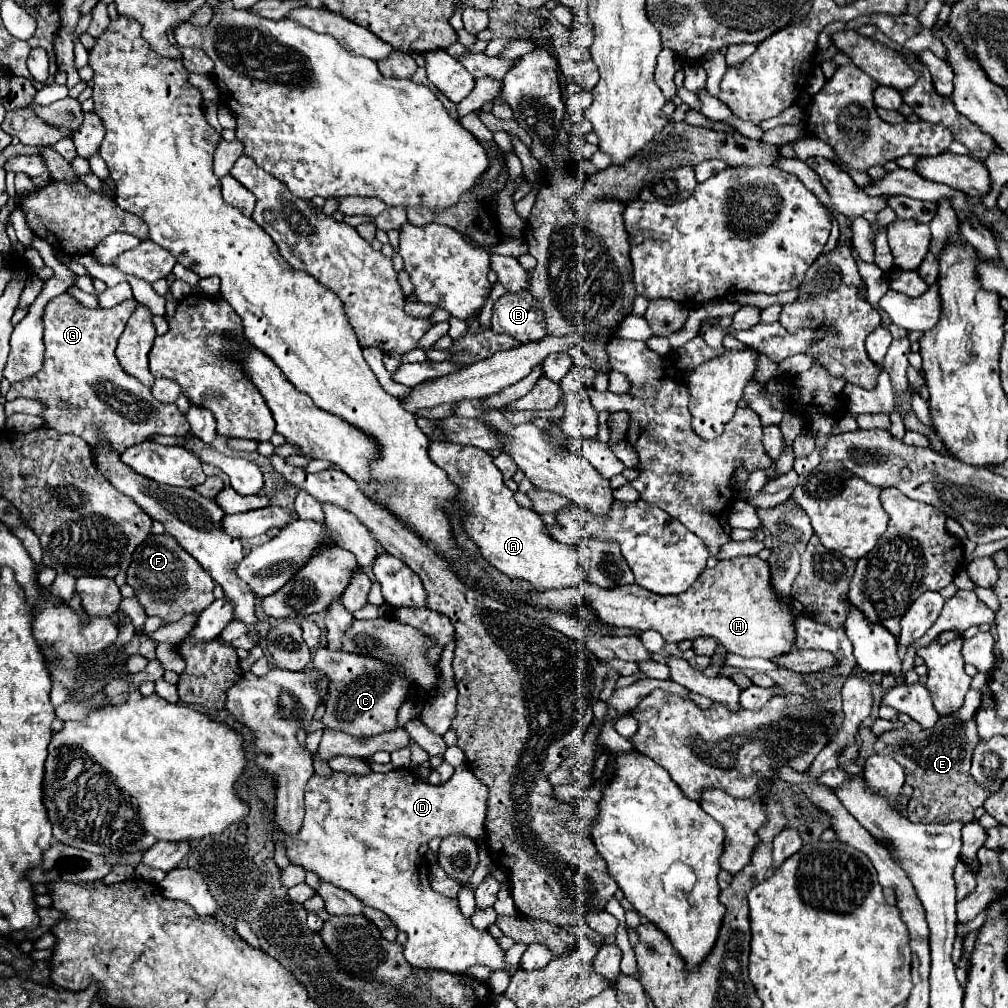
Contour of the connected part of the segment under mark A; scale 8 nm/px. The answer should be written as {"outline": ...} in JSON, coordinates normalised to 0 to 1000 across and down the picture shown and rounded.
{"outline":[[[428,438],[426,440],[426,452],[428,456],[443,468],[447,478],[455,482],[455,498],[461,500],[461,506],[467,508],[467,512],[461,514],[461,526],[469,534],[469,538],[477,544],[479,554],[491,562],[495,567],[503,569],[505,573],[515,573],[527,579],[529,587],[541,587],[551,583],[564,583],[564,581],[576,581],[582,579],[580,567],[574,562],[574,548],[570,542],[557,540],[551,534],[547,534],[541,526],[541,518],[537,512],[527,506],[519,504],[511,498],[511,490],[501,482],[499,472],[495,470],[493,462],[489,460],[489,452],[481,446],[469,444],[469,442],[455,442],[455,440],[439,440],[439,438]]]}

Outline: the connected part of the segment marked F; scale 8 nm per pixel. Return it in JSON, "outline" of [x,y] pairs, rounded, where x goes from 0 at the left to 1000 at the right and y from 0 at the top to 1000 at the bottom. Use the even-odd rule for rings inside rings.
{"outline":[[[150,530],[134,544],[126,563],[126,579],[134,583],[146,611],[160,611],[164,619],[180,615],[186,607],[199,607],[213,595],[211,573],[178,542],[178,538],[174,538],[172,532],[166,530]]]}

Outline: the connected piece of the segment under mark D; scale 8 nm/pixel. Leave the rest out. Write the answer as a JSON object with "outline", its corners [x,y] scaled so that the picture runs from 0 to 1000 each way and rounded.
{"outline":[[[453,760],[447,774],[438,780],[420,776],[404,762],[388,764],[384,768],[368,766],[364,770],[330,766],[330,770],[320,772],[311,768],[303,782],[303,813],[297,829],[289,831],[279,825],[279,831],[285,839],[289,855],[301,859],[303,863],[311,863],[318,873],[352,887],[360,897],[382,905],[394,923],[404,927],[400,948],[408,958],[432,960],[447,966],[461,966],[469,958],[507,962],[501,954],[501,942],[495,940],[493,933],[483,923],[473,923],[467,913],[457,907],[453,893],[434,887],[424,873],[424,859],[414,859],[414,855],[424,855],[416,847],[418,837],[445,827],[463,827],[473,833],[481,825],[483,788],[485,782],[463,760]]]}

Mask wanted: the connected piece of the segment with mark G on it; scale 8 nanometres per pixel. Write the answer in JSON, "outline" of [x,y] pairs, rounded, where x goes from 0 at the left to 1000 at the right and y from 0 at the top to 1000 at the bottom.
{"outline":[[[68,292],[53,296],[45,304],[43,313],[43,367],[27,379],[11,381],[5,395],[33,395],[45,401],[41,415],[47,425],[61,431],[76,431],[88,442],[108,442],[118,450],[126,442],[140,440],[150,433],[186,431],[189,423],[176,401],[166,401],[152,395],[150,387],[136,375],[128,373],[114,353],[116,337],[122,331],[134,302],[134,298],[124,298],[106,308],[84,306]]]}

